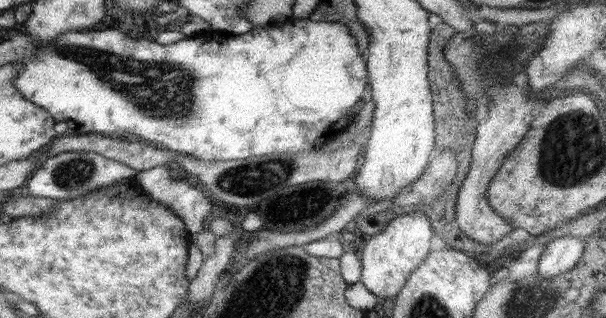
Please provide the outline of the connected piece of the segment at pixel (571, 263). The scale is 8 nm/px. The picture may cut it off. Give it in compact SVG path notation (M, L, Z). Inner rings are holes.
M564 236L552 240L539 258L539 276L552 280L554 275L562 274L576 266L584 255L586 243L580 237Z

